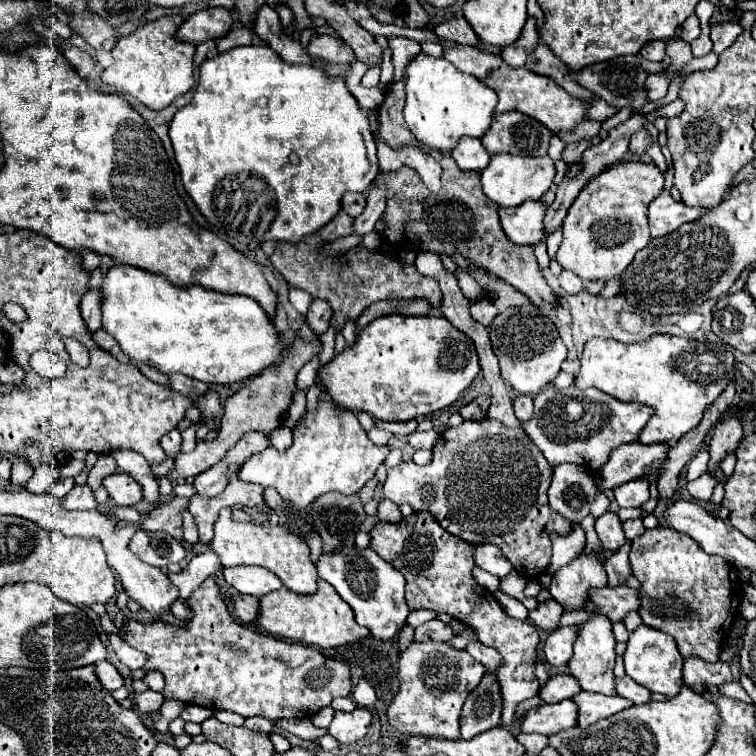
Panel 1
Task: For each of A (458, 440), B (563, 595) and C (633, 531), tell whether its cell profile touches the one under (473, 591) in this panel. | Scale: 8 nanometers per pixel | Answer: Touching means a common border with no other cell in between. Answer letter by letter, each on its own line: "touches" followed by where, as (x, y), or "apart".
A: touches (442, 526)
B: apart
C: apart

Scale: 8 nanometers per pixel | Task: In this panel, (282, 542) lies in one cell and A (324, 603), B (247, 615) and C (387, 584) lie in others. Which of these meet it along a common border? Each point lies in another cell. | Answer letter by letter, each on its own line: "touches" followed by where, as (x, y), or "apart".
A: touches (302, 594)
B: apart
C: touches (316, 570)

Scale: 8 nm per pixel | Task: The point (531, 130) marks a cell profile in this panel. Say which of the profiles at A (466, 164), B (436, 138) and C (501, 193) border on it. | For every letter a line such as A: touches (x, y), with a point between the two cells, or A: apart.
A: touches (484, 147)
B: touches (489, 125)
C: touches (518, 154)

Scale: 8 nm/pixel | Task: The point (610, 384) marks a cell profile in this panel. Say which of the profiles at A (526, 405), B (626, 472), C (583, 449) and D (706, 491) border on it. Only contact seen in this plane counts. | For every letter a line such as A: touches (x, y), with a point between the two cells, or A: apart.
A: apart
B: touches (653, 442)
C: touches (621, 400)
D: apart

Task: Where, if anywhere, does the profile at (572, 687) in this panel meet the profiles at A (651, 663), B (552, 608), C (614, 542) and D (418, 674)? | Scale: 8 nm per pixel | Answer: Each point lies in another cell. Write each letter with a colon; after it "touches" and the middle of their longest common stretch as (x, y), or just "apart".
A: apart
B: apart
C: apart
D: apart

